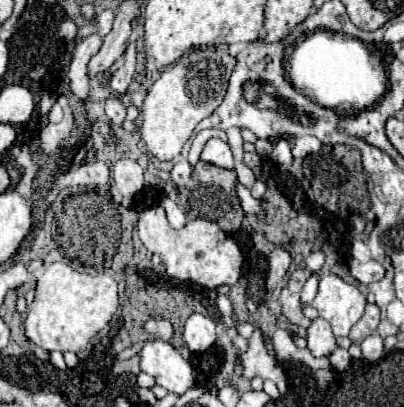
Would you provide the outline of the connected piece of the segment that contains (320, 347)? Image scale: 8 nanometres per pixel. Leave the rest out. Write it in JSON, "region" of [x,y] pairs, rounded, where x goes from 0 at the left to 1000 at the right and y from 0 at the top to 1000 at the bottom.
{"region":[[[790,779],[770,789],[760,808],[760,857],[770,862],[775,877],[809,877],[834,857],[819,799],[804,784]]]}

